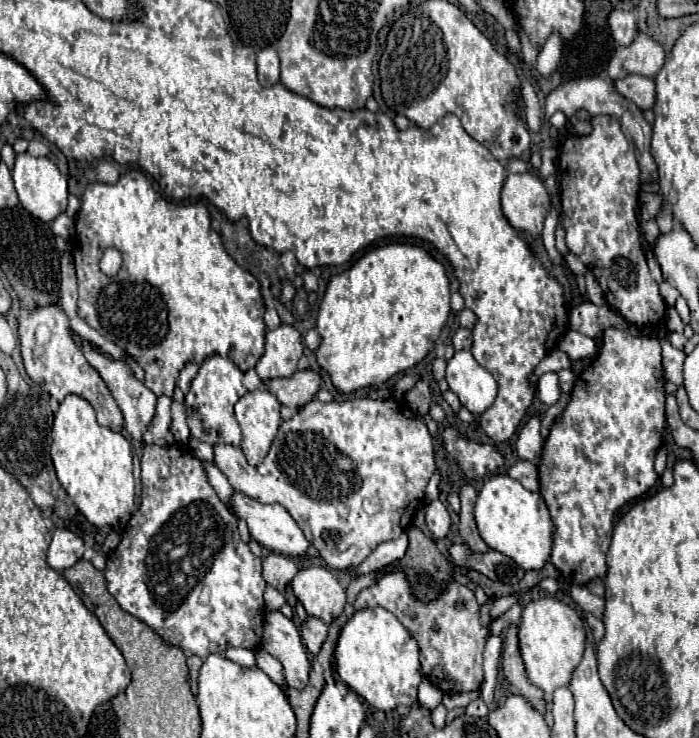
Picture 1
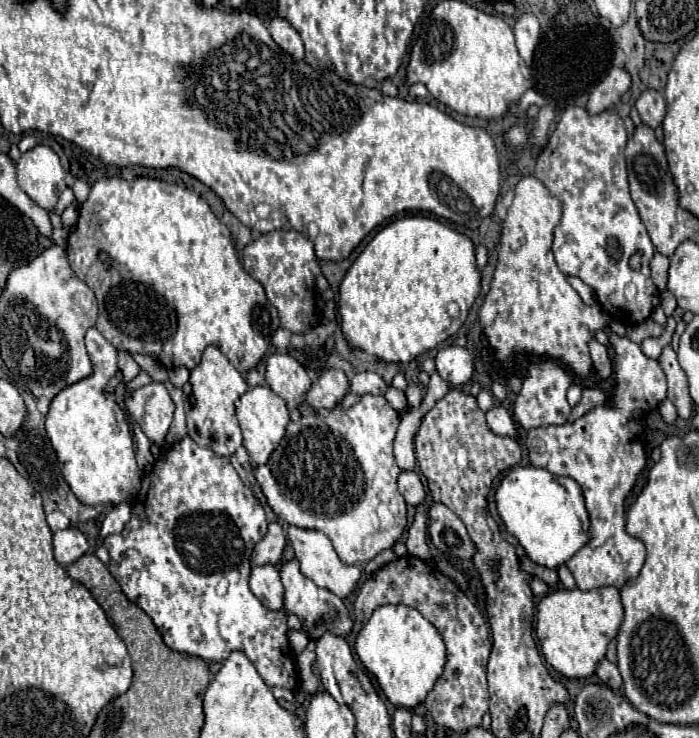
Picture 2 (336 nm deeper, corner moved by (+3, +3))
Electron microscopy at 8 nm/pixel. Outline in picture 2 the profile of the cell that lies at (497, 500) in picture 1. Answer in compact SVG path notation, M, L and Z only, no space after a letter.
M517 466L503 478L495 500L507 530L519 540L527 556L541 566L557 568L589 542L589 512L583 490L573 478L555 478L545 468Z

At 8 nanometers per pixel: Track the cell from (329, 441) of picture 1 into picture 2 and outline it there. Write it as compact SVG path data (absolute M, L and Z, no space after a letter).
M361 396L349 410L337 406L333 410L301 416L299 422L289 422L287 434L269 462L255 468L255 478L279 520L327 534L343 564L365 564L391 548L407 526L407 504L397 490L399 466L393 456L393 438L399 422L401 414L387 404L385 396Z

